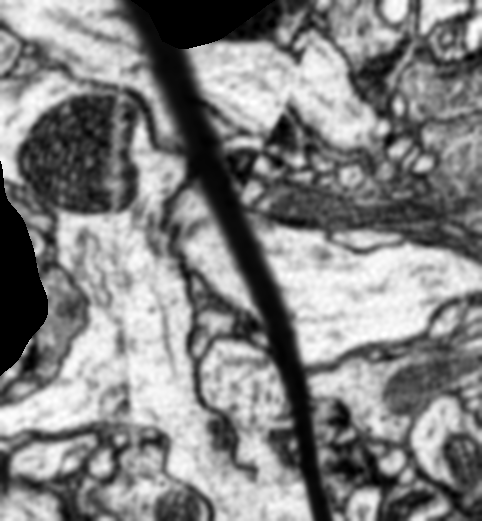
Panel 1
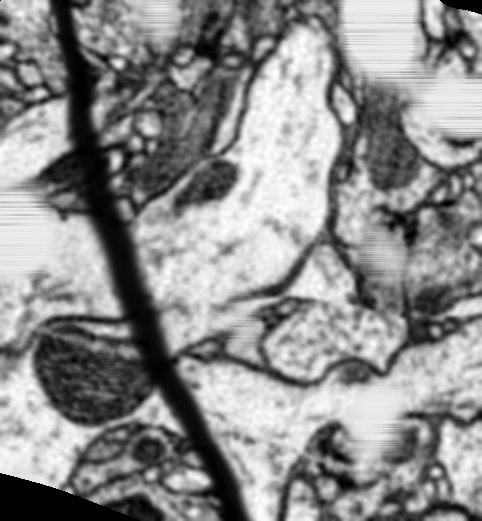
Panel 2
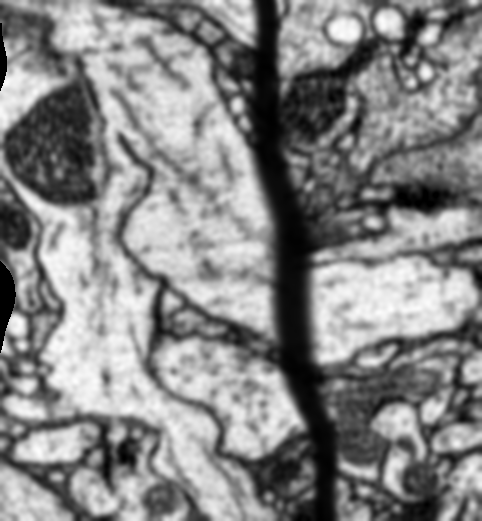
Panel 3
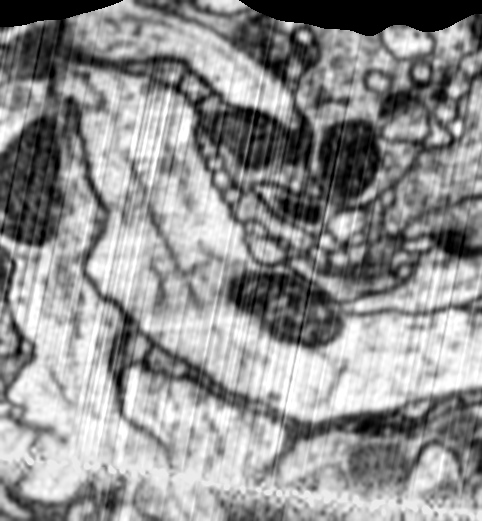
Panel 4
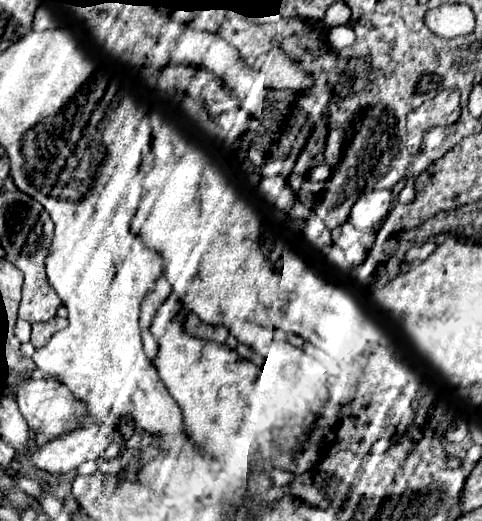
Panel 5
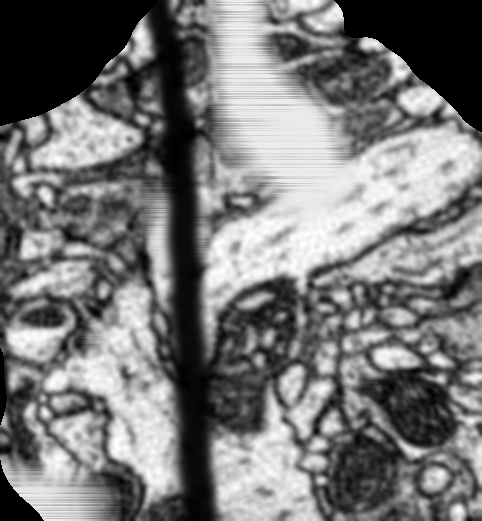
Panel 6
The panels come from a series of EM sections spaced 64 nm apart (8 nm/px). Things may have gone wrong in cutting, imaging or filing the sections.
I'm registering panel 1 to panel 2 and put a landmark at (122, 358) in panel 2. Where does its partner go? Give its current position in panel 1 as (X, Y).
(104, 170)

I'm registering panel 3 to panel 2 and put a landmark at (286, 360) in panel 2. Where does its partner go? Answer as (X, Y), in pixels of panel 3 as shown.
(187, 365)

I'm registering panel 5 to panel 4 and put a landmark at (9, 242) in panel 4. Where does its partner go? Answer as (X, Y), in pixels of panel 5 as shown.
(53, 201)

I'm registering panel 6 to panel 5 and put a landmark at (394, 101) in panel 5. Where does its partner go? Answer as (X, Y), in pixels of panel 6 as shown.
(461, 430)

